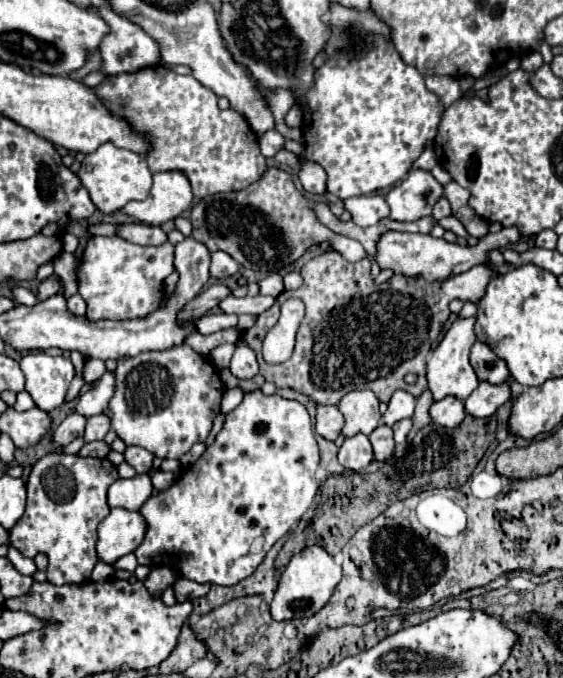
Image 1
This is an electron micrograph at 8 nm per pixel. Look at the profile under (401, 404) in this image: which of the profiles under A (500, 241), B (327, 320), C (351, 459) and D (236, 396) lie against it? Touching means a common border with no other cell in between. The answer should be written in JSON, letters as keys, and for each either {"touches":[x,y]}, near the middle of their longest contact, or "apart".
{"A":"apart","B":{"touches":[403,390]},"C":"apart","D":"apart"}

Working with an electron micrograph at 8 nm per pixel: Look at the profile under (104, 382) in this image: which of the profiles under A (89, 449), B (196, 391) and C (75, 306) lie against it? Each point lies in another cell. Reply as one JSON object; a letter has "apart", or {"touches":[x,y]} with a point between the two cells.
{"A":"apart","B":{"touches":[113,391]},"C":"apart"}

